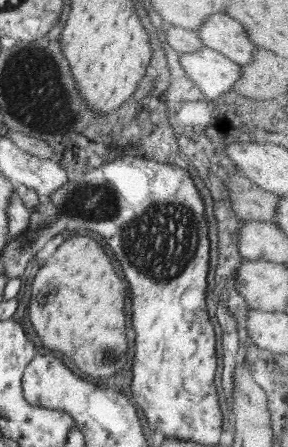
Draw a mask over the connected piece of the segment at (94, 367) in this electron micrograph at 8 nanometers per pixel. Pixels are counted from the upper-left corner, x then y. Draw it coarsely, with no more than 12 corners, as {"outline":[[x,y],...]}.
{"outline":[[94,238],[38,270],[46,349],[108,378],[132,360],[126,282]]}

